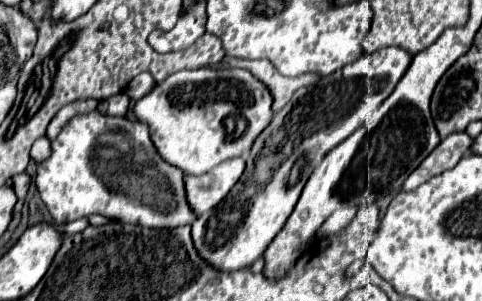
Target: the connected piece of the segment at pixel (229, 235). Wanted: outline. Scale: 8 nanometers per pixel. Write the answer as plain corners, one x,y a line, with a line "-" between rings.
380,48
374,54
362,54
356,62
336,70
330,76
320,78
318,82
304,86
294,92
292,100
272,118
270,126
256,138
250,156
246,158
246,170
242,178
234,184
228,196
216,206
214,214
206,212
192,222
192,238
196,250
218,270
238,270
250,266
254,260
262,256
272,238
282,230
288,220
298,194
302,192
306,180
314,172
314,168
324,160
324,156
336,148
342,140
346,140
358,126
360,118
372,114
394,90
398,80
404,76
412,62
412,56
404,48

